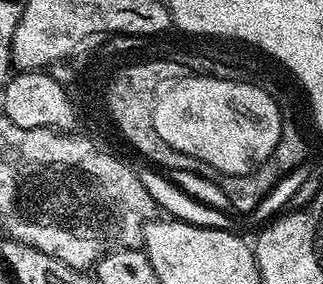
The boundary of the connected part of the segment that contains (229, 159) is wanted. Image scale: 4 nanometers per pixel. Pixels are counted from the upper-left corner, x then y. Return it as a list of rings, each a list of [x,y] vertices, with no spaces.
[[[191,74],[185,77],[185,80],[180,80],[177,84],[169,83],[153,103],[154,130],[158,130],[158,138],[162,138],[166,146],[174,146],[182,154],[198,158],[207,167],[209,164],[209,169],[215,172],[231,176],[245,176],[255,172],[258,165],[266,162],[270,154],[274,154],[274,146],[278,146],[280,132],[286,123],[285,117],[280,117],[280,108],[276,105],[275,98],[266,89],[259,88],[260,84],[256,82],[226,81]]]

